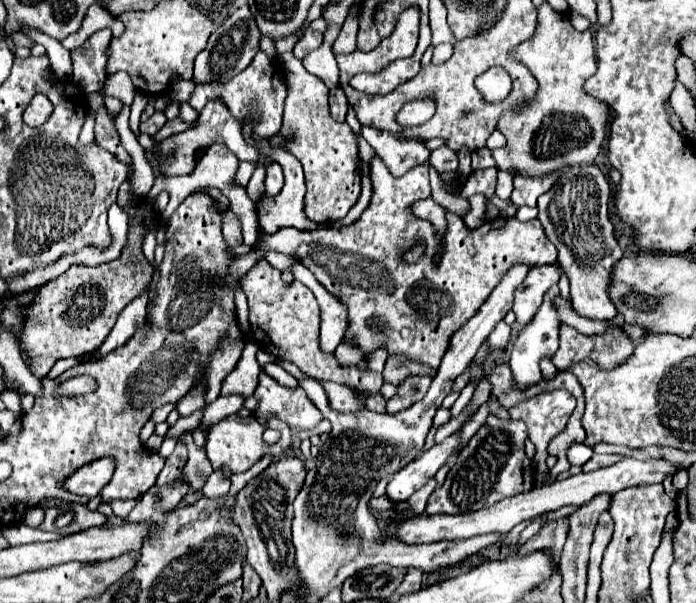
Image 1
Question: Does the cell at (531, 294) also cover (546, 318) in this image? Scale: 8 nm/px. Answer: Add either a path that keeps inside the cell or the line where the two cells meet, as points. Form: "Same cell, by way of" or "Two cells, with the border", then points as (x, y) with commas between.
Two cells, with the border (523, 328), (524, 325), (528, 325), (532, 321), (532, 317), (536, 316), (540, 305), (542, 305), (543, 296), (553, 286), (557, 285)

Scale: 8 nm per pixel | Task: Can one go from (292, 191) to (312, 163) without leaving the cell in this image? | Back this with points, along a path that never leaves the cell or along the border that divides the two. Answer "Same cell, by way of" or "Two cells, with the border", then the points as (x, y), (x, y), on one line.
Two cells, with the border (288, 151), (297, 157), (297, 160), (299, 160), (303, 167), (306, 184), (304, 212), (308, 219), (322, 225)

